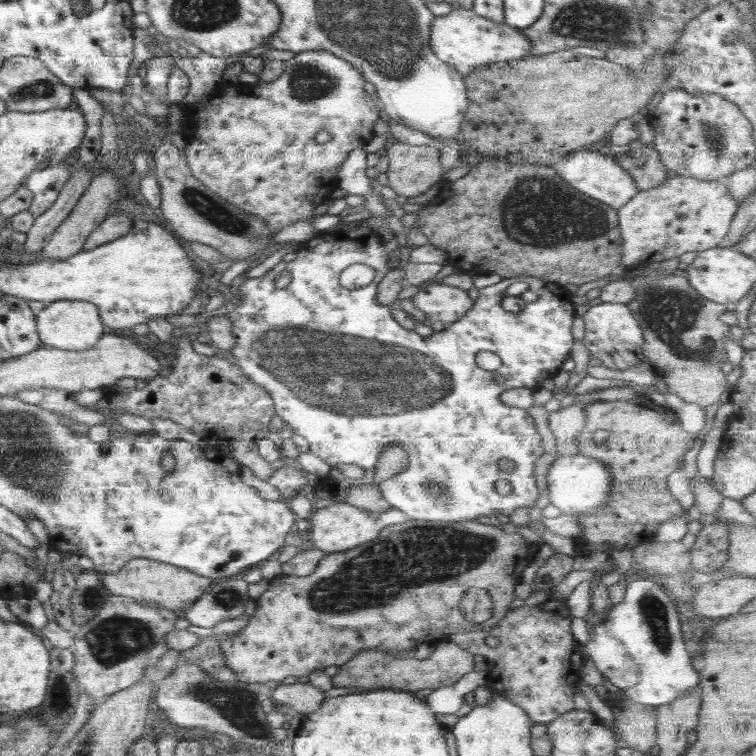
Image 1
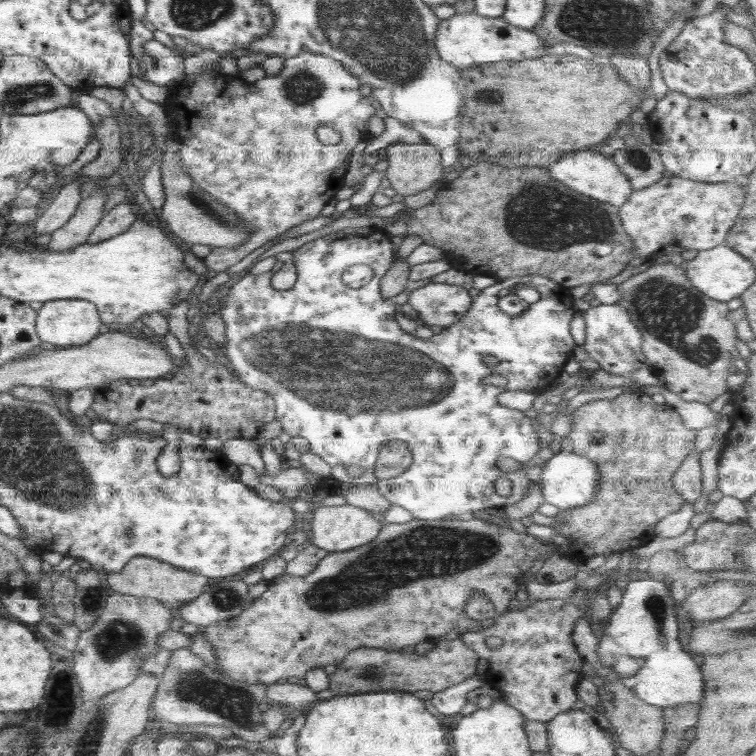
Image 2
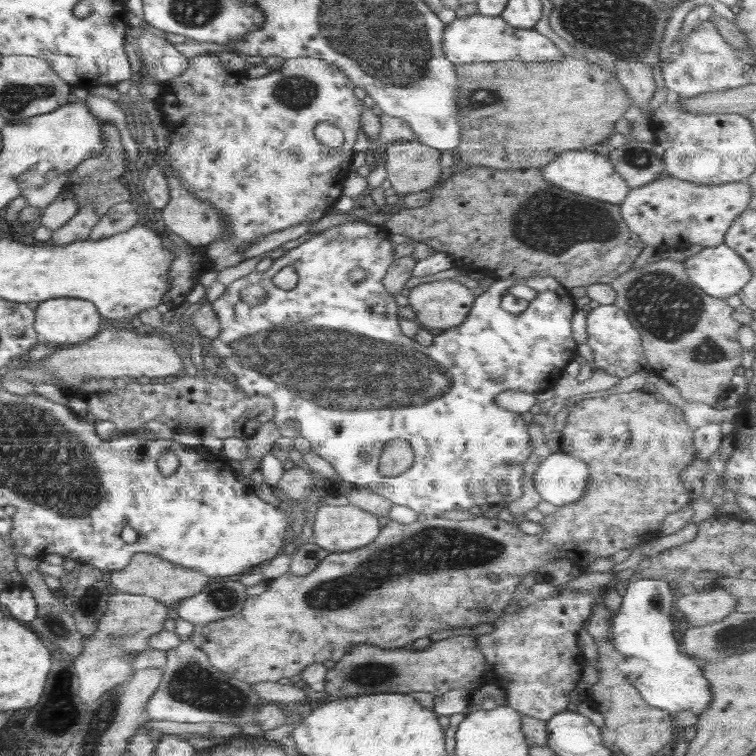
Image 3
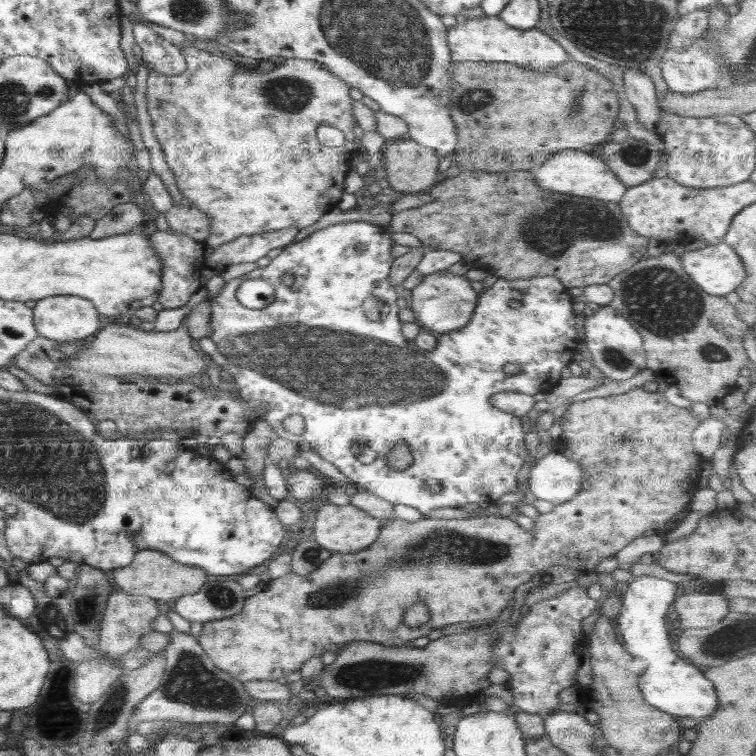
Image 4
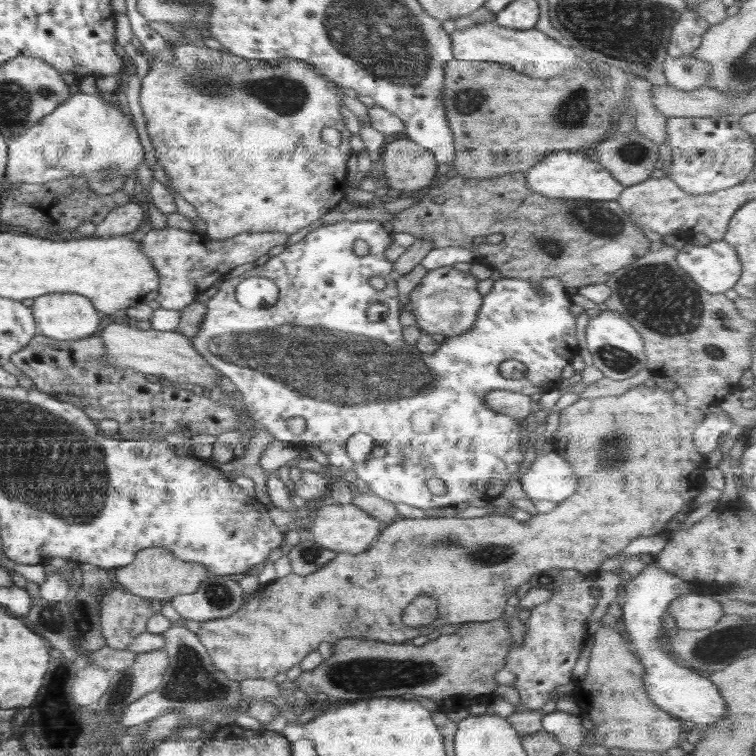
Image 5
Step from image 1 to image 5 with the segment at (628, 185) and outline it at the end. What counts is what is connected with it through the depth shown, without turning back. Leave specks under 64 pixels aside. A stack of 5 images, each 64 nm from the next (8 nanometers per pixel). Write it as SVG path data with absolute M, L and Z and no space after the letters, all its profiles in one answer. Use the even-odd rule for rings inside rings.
M558 151L533 164L525 174L526 186L548 198L618 201L625 185L620 184L598 161L586 158L585 151Z

